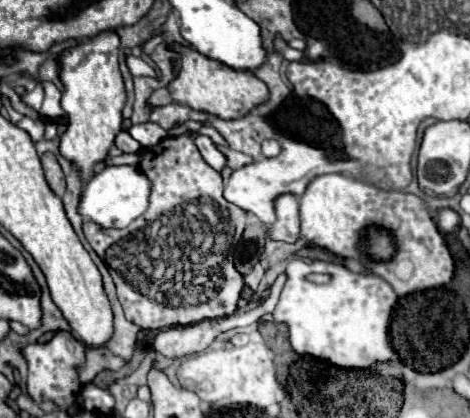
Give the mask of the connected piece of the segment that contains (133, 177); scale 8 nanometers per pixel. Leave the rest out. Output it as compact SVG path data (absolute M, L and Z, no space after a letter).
M104 167L100 173L94 173L94 177L84 185L78 203L78 213L104 229L128 227L136 217L140 217L148 209L148 195L150 183L138 167Z

